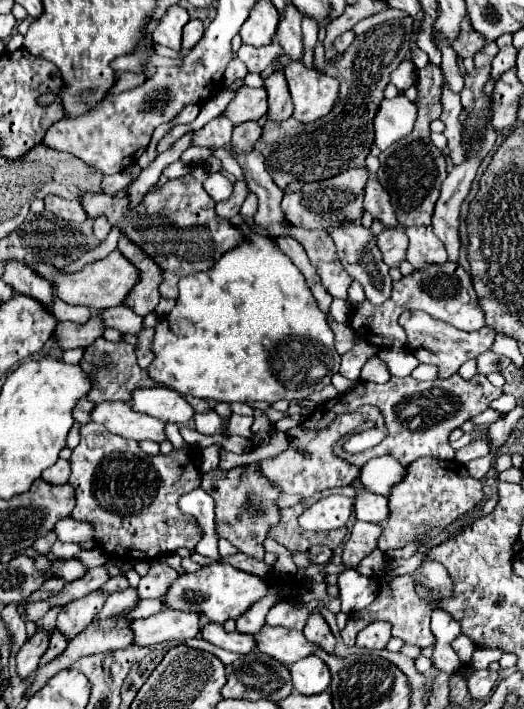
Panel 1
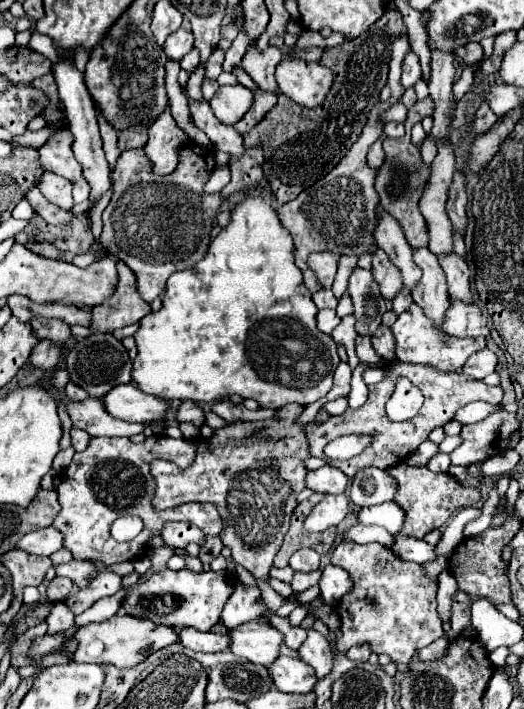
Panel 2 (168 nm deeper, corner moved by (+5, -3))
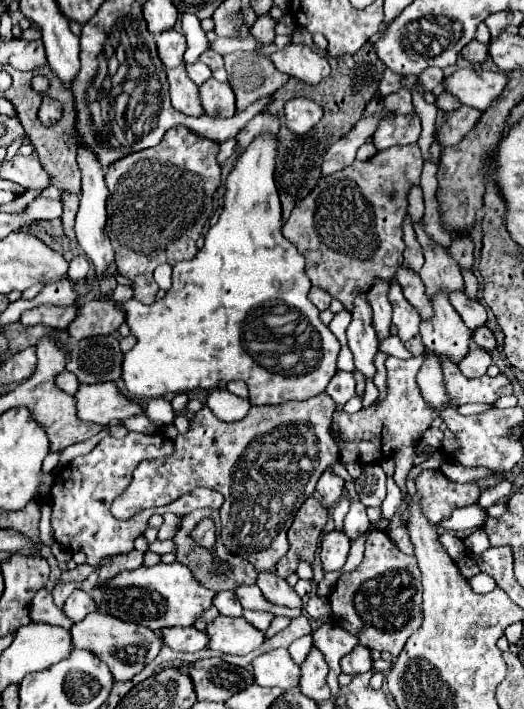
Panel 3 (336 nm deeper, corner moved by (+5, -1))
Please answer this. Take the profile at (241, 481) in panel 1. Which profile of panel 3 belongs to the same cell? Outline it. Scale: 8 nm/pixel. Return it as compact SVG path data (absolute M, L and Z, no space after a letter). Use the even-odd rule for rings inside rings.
M324 391L306 401L282 405L252 405L240 421L224 423L206 405L190 419L184 435L174 439L174 455L142 461L134 469L132 483L122 497L114 499L110 513L130 519L148 507L162 507L196 487L210 487L224 495L222 541L226 549L246 557L258 571L258 587L264 597L282 607L302 605L296 591L268 569L288 551L286 533L296 509L314 493L320 475L338 461L338 445L328 433L336 403Z

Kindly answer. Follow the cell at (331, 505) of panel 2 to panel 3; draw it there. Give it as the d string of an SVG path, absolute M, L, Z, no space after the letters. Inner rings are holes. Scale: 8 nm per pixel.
M326 469L326 473L322 473L322 477L318 479L316 491L322 495L324 505L326 505L326 507L332 507L332 505L336 505L336 501L342 497L344 479L338 477L336 473L332 473L332 469Z

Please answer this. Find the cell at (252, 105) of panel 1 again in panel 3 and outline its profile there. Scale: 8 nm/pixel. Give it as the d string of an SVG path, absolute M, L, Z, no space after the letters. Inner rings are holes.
M208 79L200 85L202 109L208 117L232 117L236 113L236 99L228 83Z

